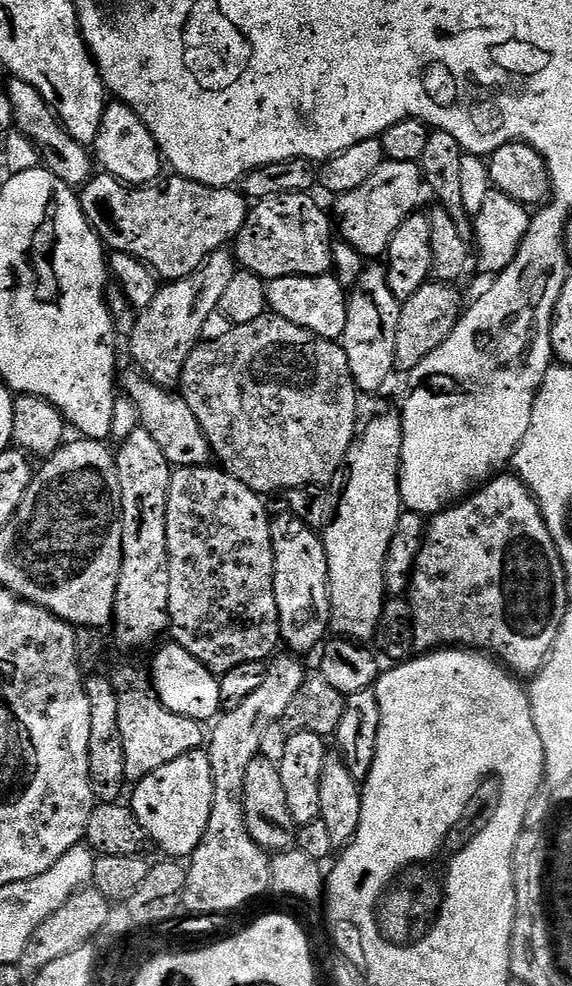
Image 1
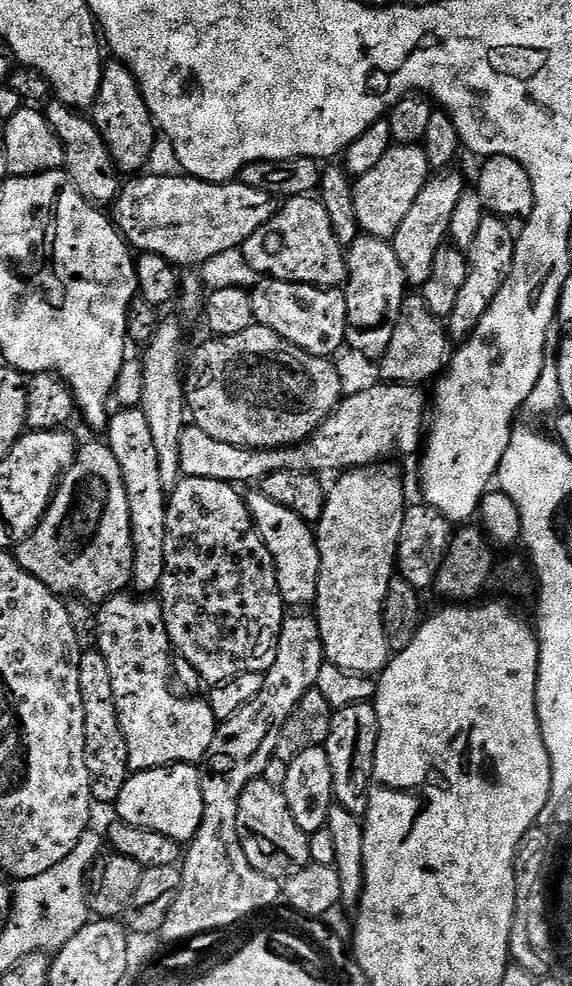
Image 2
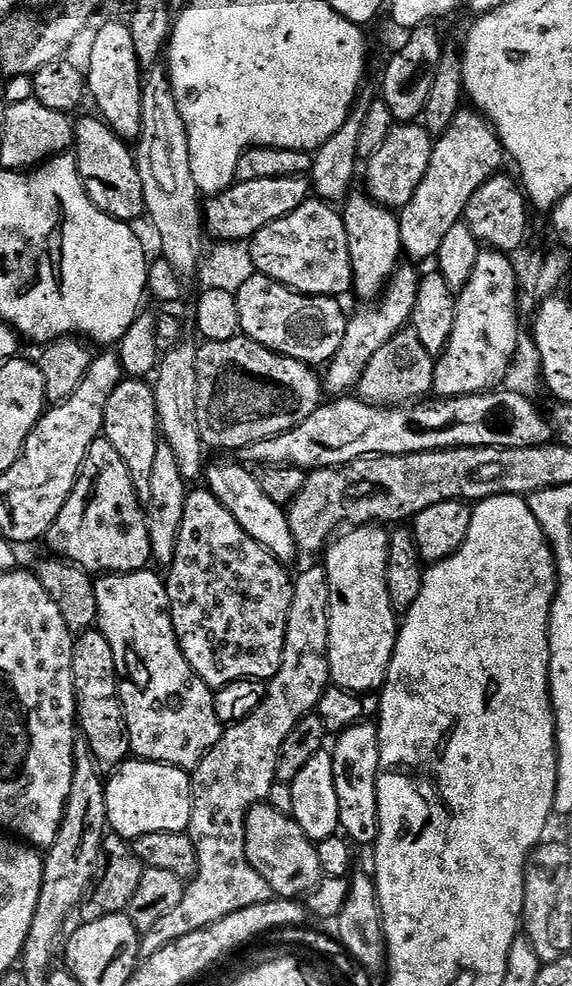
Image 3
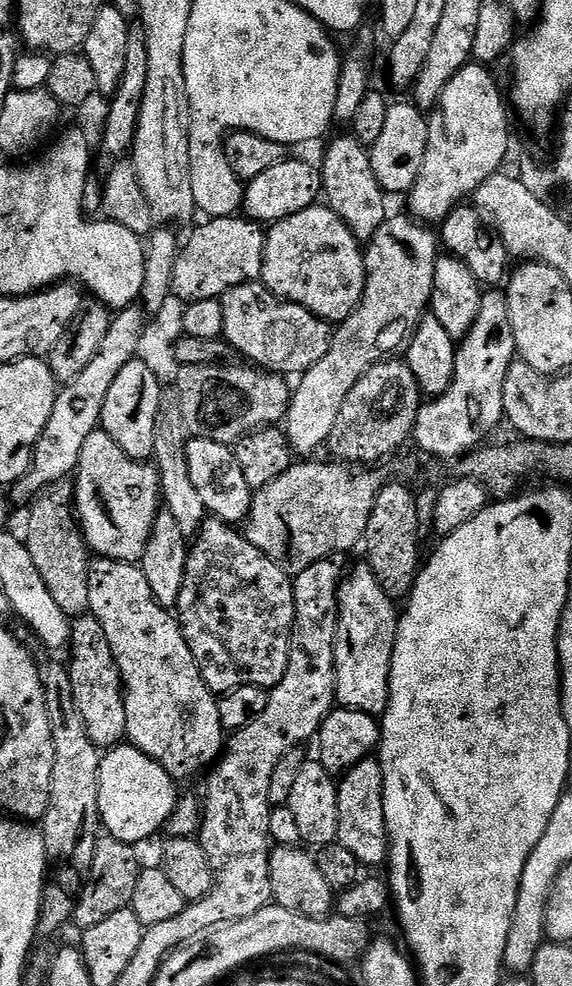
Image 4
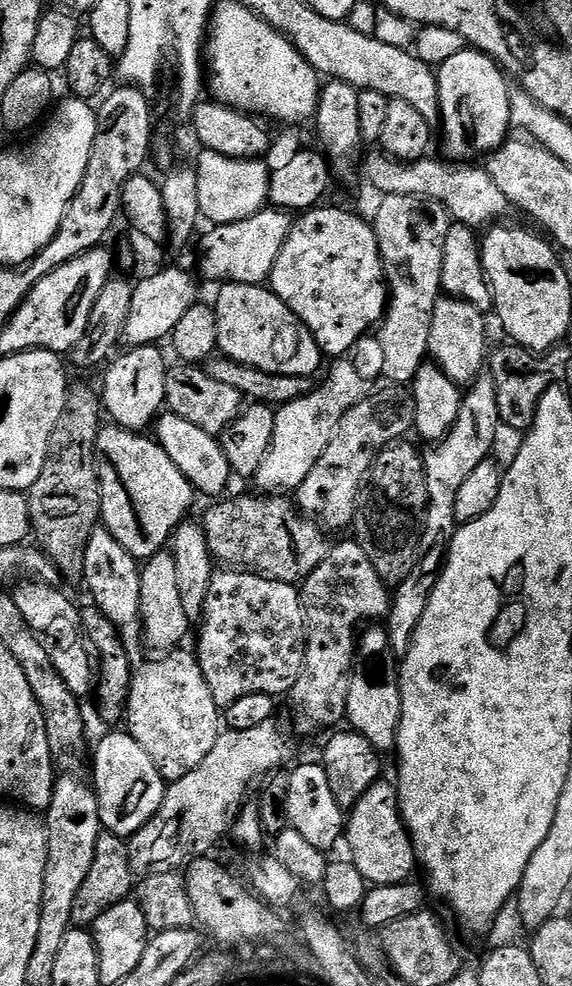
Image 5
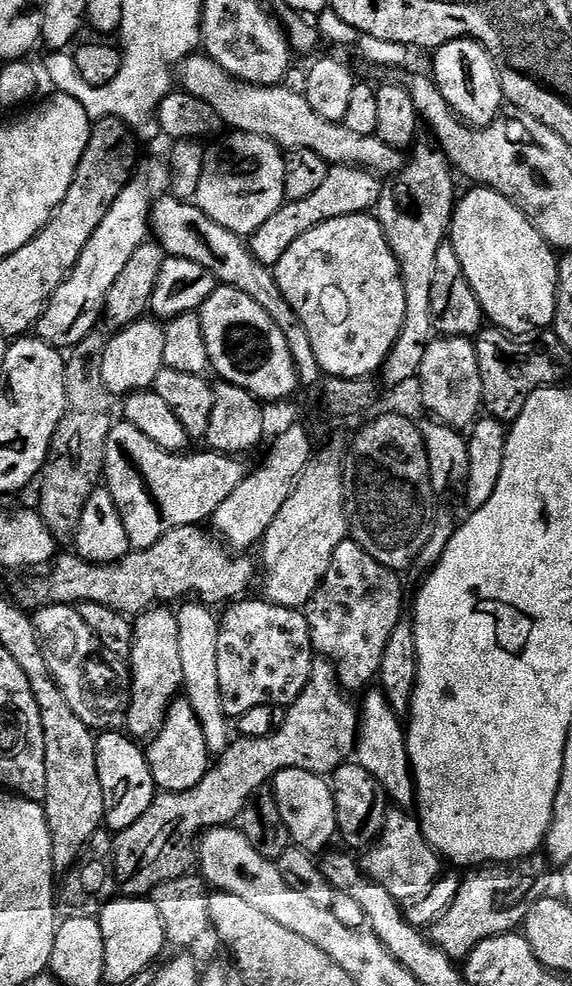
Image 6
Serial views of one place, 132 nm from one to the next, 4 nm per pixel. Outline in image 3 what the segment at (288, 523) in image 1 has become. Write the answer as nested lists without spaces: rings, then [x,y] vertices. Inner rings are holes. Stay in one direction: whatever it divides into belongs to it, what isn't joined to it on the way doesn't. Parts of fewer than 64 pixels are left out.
[[[233,462],[233,464],[209,463],[206,468],[206,480],[207,476],[207,491],[212,492],[214,498],[218,498],[218,502],[222,502],[222,506],[226,506],[226,510],[230,510],[230,514],[234,514],[238,526],[242,526],[242,530],[246,530],[246,534],[250,534],[250,538],[254,538],[254,542],[258,542],[268,549],[274,559],[279,560],[285,566],[291,565],[291,560],[298,556],[298,549],[293,544],[292,535],[288,529],[287,511],[281,505],[275,504],[270,498],[266,498],[266,494],[262,491],[262,486],[258,486],[255,475],[245,465]]]

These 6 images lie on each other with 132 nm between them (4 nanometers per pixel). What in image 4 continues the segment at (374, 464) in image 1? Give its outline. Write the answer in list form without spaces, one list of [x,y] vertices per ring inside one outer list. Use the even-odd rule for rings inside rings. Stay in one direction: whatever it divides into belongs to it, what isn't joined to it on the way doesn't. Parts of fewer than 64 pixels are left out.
[[[360,562],[340,582],[340,617],[336,623],[336,704],[380,718],[388,710],[388,679],[396,654],[397,605],[378,586],[372,567]]]

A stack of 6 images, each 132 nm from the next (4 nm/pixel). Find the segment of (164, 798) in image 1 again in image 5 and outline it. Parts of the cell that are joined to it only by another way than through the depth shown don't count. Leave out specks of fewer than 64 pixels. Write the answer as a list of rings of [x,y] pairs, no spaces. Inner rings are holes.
[[[120,730],[102,737],[96,748],[94,787],[100,807],[101,825],[116,836],[131,838],[138,830],[142,830],[142,826],[146,826],[146,822],[150,822],[150,818],[154,818],[158,806],[162,806],[166,781],[160,777],[160,771],[156,769],[154,762],[150,762],[150,754],[146,754],[146,750],[142,750],[142,746],[138,746],[136,739],[128,735],[127,731]]]

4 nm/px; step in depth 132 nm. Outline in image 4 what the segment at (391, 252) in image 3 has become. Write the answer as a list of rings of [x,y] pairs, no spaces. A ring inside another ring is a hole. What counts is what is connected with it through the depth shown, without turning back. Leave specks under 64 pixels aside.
[[[347,135],[327,141],[329,144],[324,152],[324,164],[319,165],[322,196],[327,207],[331,208],[334,214],[338,214],[338,218],[342,218],[342,222],[354,234],[354,238],[367,242],[374,238],[374,234],[378,234],[378,230],[390,215],[390,209],[384,201],[384,187],[374,174],[371,151],[361,144],[355,135]]]

